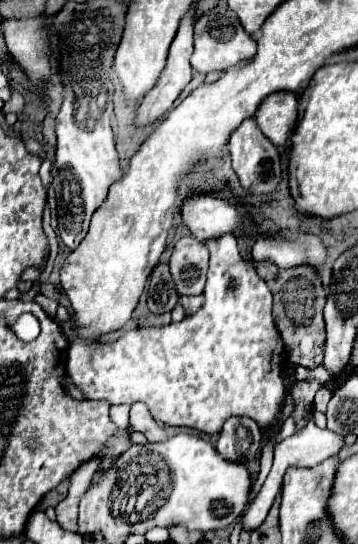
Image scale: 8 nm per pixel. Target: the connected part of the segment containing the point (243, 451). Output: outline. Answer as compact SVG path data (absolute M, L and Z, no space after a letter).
M229 418L219 434L217 452L231 460L251 468L251 452L261 452L261 430L251 418Z

